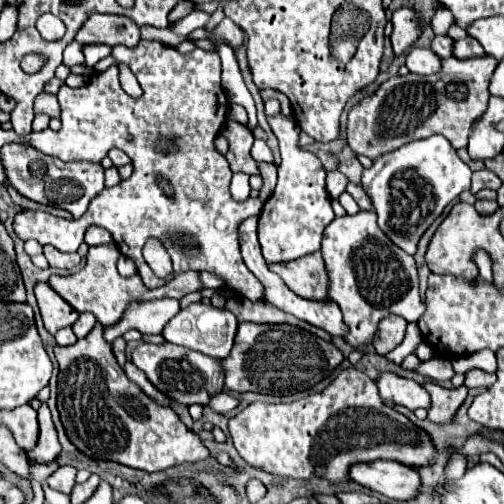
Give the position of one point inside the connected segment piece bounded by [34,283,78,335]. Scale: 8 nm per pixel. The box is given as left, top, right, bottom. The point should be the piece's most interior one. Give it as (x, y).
(56, 313)

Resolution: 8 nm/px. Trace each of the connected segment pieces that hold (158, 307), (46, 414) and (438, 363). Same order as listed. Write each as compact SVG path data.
M176 299L132 301L132 303L126 307L126 311L124 311L124 315L122 315L122 319L120 319L118 323L114 323L114 325L110 325L110 327L104 327L104 339L106 339L108 343L112 343L116 337L122 337L122 335L124 335L126 331L130 331L130 329L138 329L140 333L150 333L150 335L162 333L164 325L166 325L174 315L178 315L178 311L180 311L180 303L178 303Z
M42 403L42 407L38 409L38 425L40 425L40 431L38 431L38 443L34 449L30 449L26 455L30 461L34 463L52 463L58 453L60 453L60 443L58 443L58 437L56 437L56 429L54 429L54 423L52 423L52 417L50 417L50 409L46 403Z
M432 357L430 361L424 361L420 363L416 369L414 369L418 375L422 377L428 377L428 379L434 379L434 381L450 381L454 377L454 369L450 365L448 359L438 359L438 357Z

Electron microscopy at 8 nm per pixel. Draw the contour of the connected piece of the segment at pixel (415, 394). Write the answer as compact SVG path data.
M382 373L376 381L380 397L392 401L394 405L402 405L410 411L414 409L430 409L430 393L424 389L424 385L398 377L394 373Z

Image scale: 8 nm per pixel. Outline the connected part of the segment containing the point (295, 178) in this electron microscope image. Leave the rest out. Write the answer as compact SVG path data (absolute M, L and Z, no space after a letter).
M282 113L268 117L268 125L278 137L282 163L278 165L278 183L274 193L268 197L260 211L258 221L258 239L262 245L262 255L268 263L284 263L308 253L320 251L320 241L326 225L332 223L334 211L330 207L330 195L326 191L326 169L322 167L320 159L298 147L300 139L300 125L290 115L284 117Z

